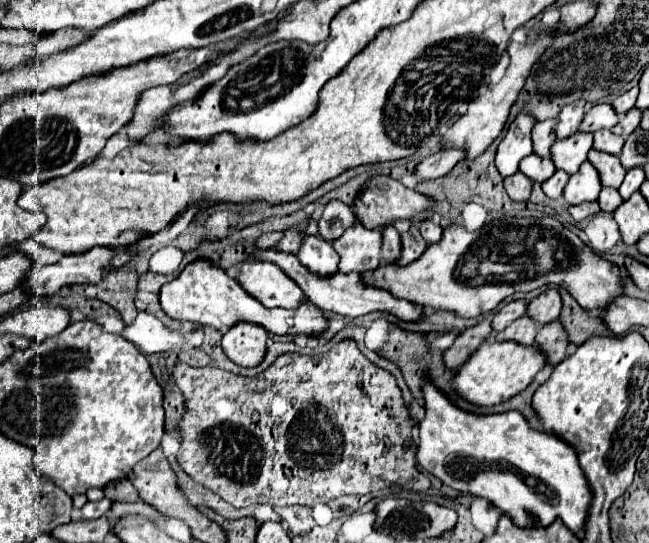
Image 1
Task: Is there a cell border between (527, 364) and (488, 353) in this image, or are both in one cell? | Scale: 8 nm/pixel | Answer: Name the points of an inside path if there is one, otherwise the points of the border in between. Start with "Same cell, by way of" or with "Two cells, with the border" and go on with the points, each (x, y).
Same cell, by way of (504, 361)

